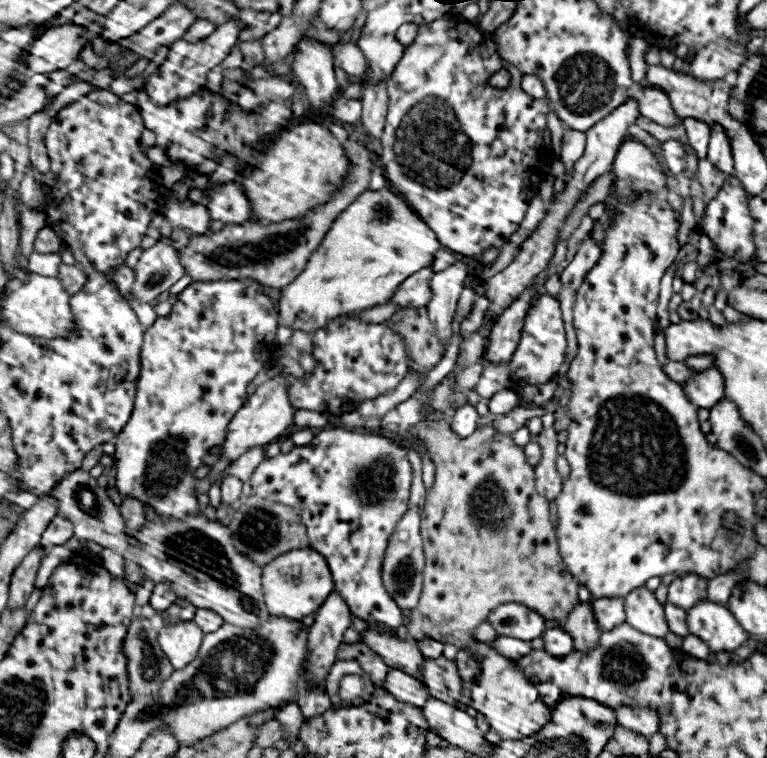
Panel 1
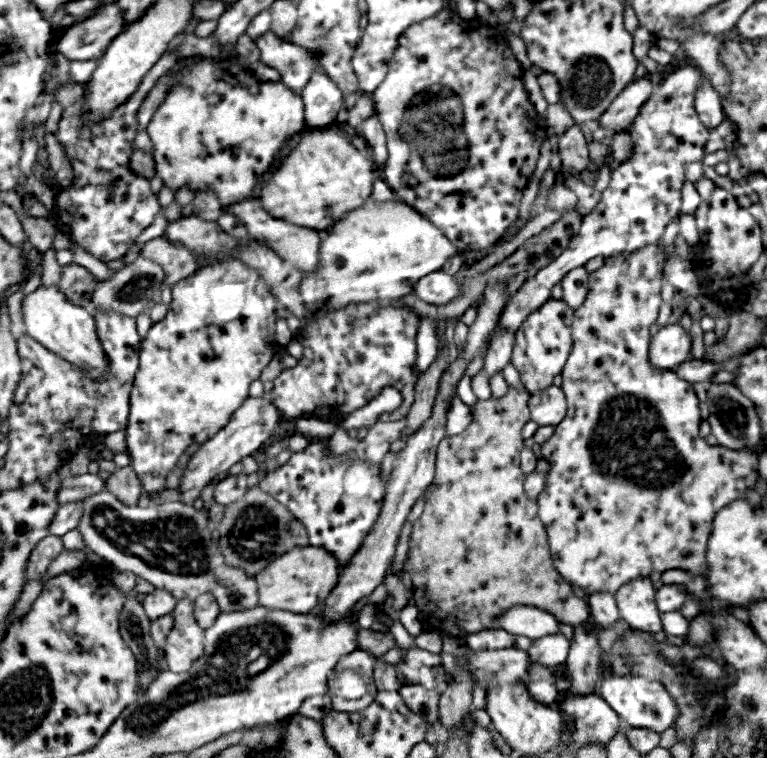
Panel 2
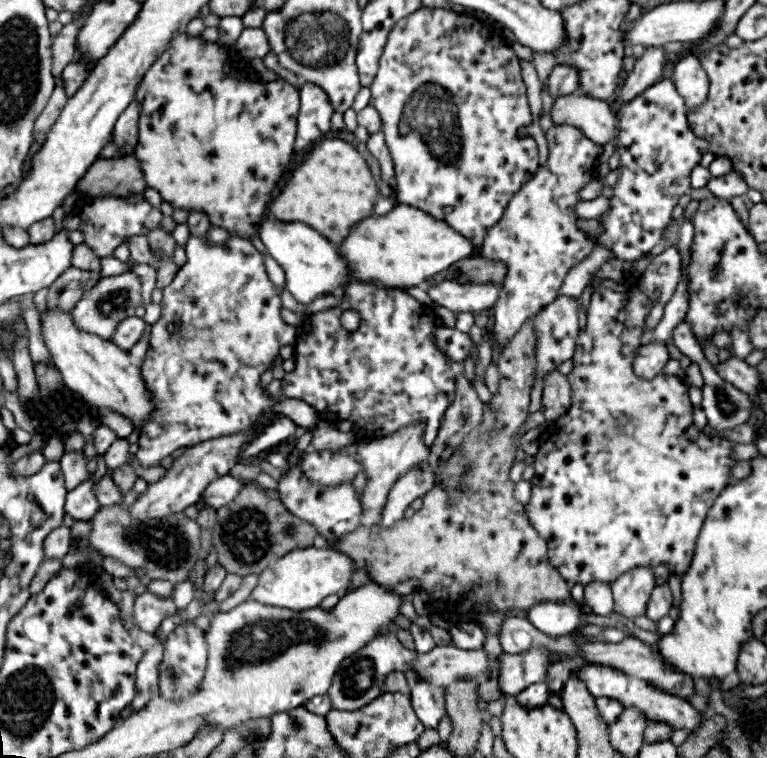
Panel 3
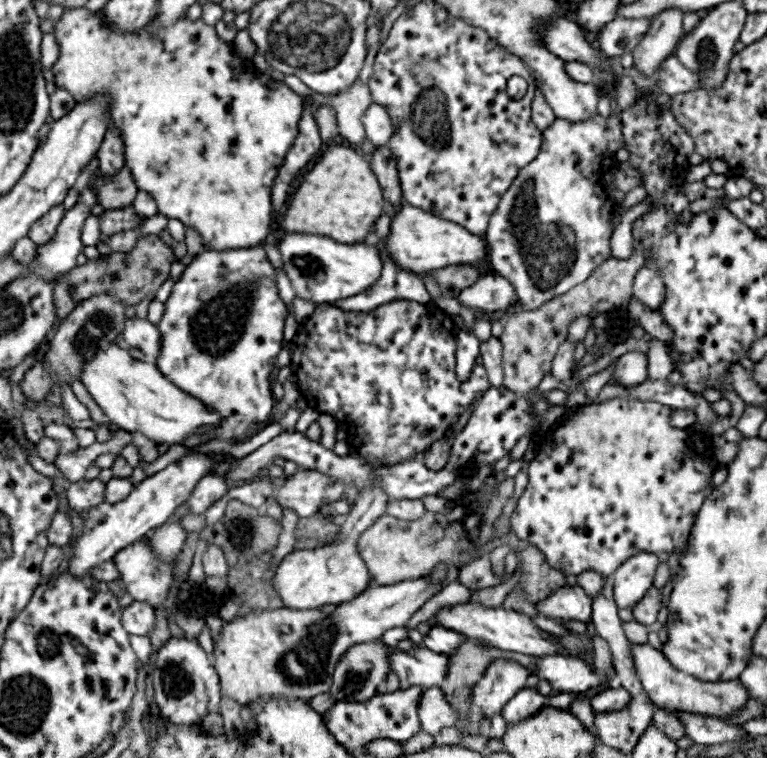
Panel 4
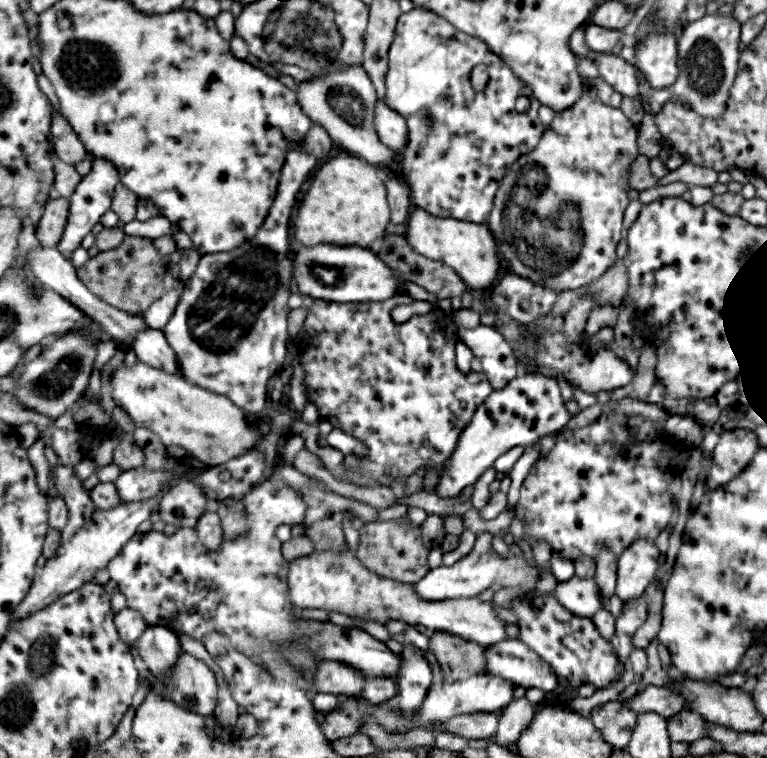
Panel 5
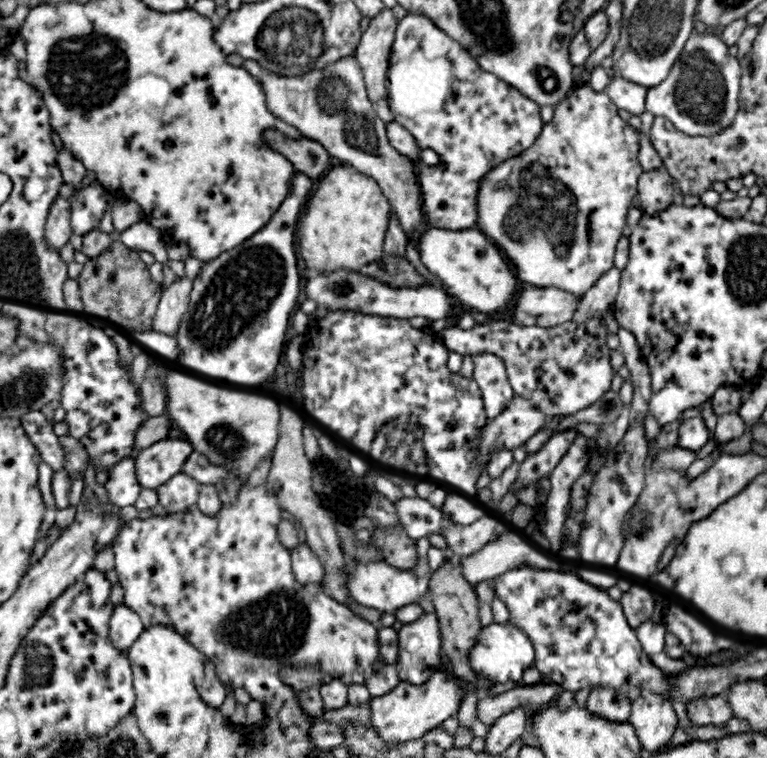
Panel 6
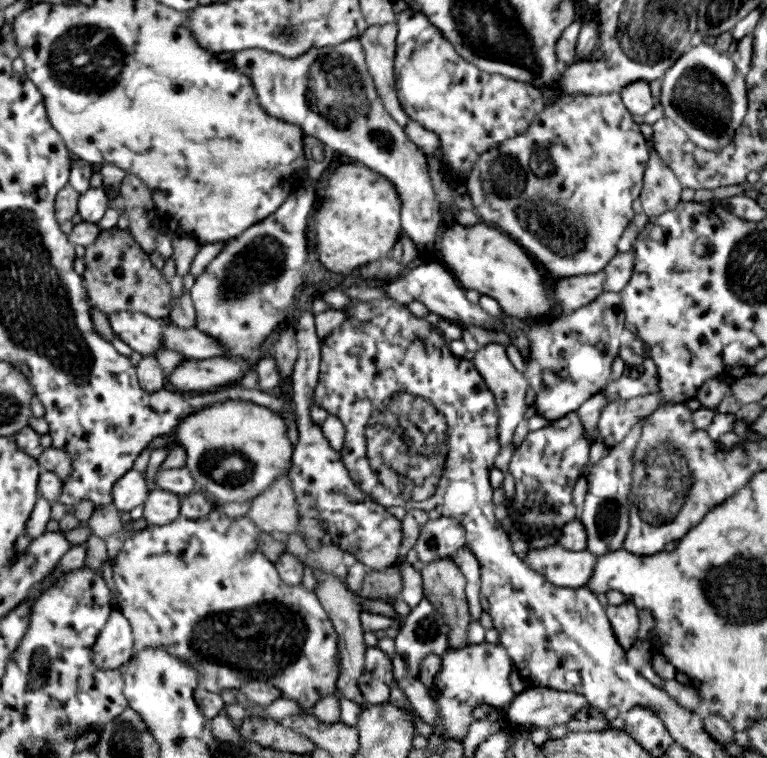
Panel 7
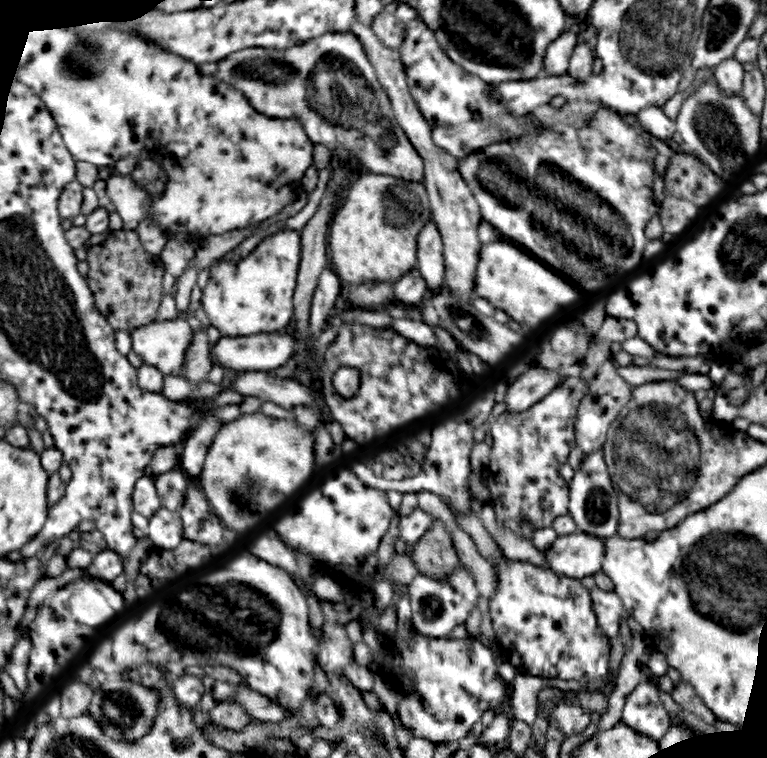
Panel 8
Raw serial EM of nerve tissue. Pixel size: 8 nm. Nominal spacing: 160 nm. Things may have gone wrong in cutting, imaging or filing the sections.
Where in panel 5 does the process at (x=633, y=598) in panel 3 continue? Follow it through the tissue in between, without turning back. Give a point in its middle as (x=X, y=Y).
(x=635, y=568)

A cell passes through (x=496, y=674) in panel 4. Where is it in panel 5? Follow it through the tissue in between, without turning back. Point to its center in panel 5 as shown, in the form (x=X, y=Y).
(x=481, y=694)

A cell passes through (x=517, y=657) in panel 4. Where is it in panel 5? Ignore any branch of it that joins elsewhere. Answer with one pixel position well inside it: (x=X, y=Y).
(x=458, y=658)

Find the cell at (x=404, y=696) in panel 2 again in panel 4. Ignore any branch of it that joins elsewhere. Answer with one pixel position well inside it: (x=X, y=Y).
(x=434, y=713)

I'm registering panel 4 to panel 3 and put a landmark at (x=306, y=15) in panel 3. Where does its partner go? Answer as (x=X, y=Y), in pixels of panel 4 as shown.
(x=306, y=15)

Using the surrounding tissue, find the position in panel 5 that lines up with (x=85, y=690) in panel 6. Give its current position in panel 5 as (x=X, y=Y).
(x=82, y=696)

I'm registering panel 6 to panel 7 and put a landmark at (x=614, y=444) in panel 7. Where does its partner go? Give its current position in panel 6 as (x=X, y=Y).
(x=609, y=456)

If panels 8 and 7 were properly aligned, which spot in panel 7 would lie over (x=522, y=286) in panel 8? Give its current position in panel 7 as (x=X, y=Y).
(x=508, y=267)

